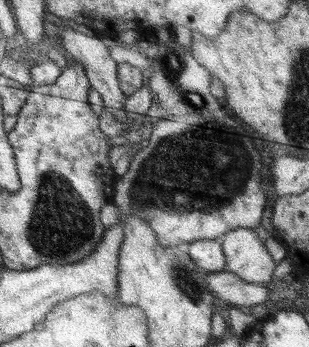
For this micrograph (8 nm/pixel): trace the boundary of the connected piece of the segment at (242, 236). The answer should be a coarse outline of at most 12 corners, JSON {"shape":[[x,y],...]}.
{"shape":[[259,229],[221,238],[226,265],[248,283],[271,283],[276,265]]}

